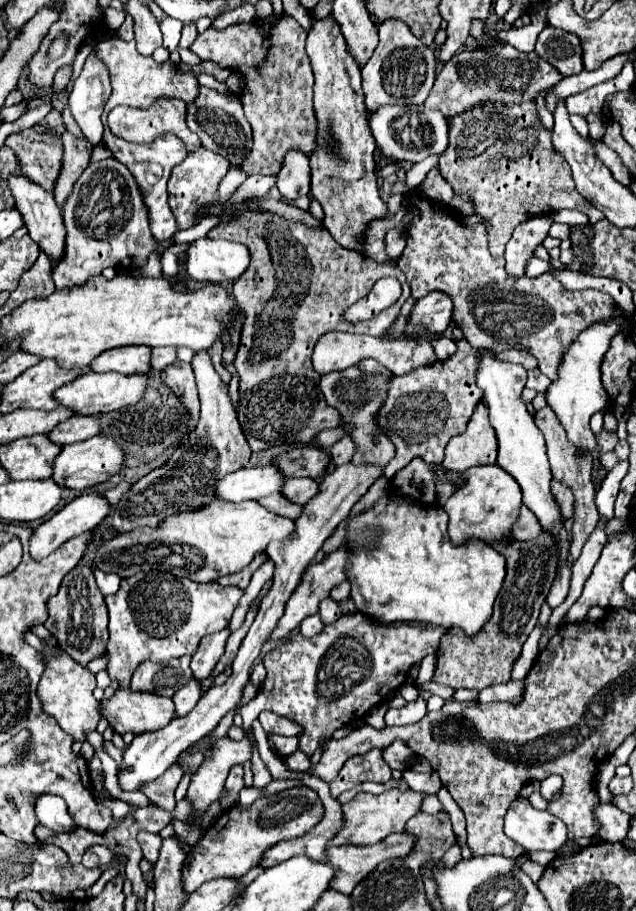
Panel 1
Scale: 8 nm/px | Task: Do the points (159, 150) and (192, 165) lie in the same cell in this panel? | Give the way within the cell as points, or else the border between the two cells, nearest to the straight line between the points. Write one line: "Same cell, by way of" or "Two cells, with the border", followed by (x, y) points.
Two cells, with the border (177, 230), (176, 220), (168, 203), (167, 184), (172, 174), (172, 169), (177, 165), (177, 162), (181, 162), (181, 160), (187, 157), (187, 152)

